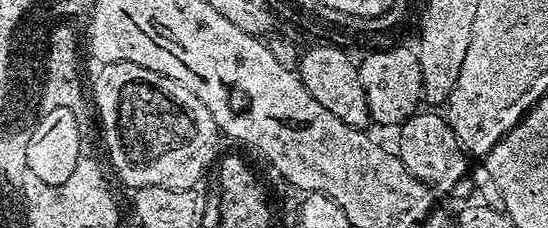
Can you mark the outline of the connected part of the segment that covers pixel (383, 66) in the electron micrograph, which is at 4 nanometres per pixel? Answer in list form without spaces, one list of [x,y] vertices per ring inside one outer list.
[[[395,46],[392,50],[375,50],[358,63],[361,84],[365,88],[365,100],[369,104],[371,121],[377,127],[402,126],[406,118],[412,118],[423,102],[423,81],[419,55],[407,46]]]

